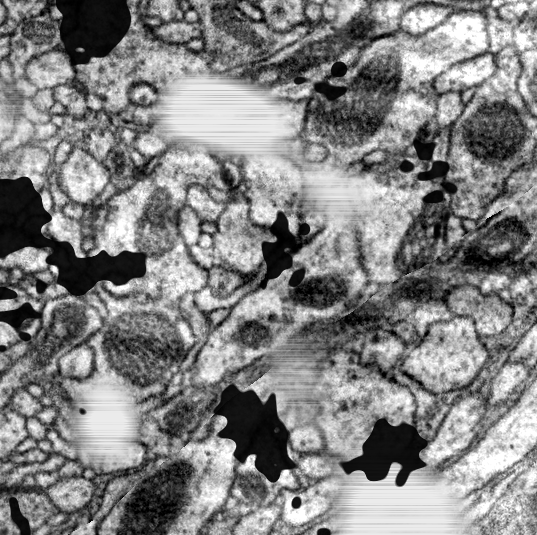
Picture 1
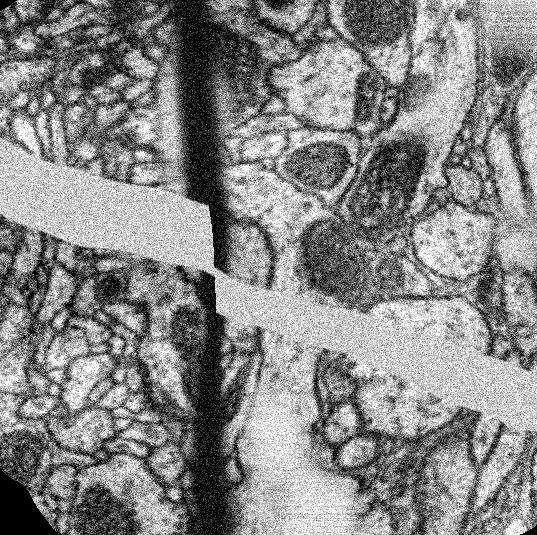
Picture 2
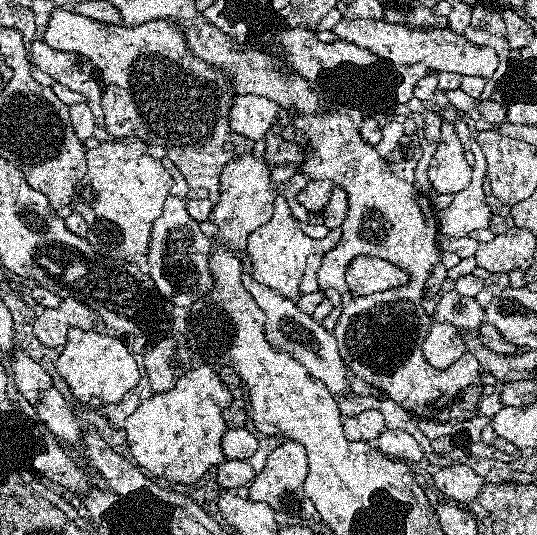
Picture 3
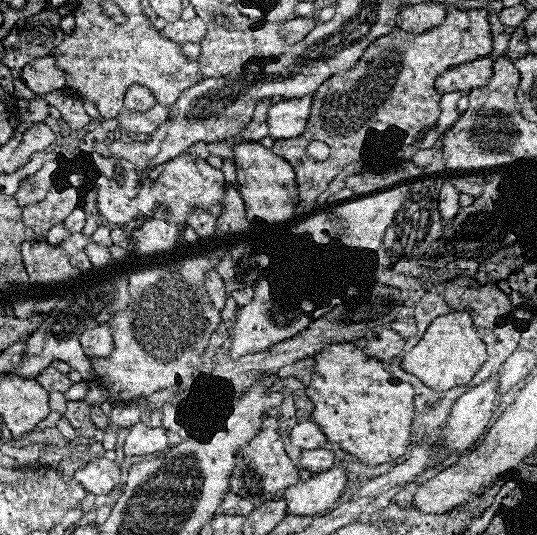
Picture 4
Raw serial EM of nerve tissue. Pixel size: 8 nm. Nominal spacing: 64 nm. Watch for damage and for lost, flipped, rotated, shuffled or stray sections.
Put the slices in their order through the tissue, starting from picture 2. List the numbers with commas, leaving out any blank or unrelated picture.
2, 3, 1, 4

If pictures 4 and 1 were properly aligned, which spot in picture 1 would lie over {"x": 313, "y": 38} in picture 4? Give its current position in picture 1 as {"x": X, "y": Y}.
{"x": 315, "y": 39}

